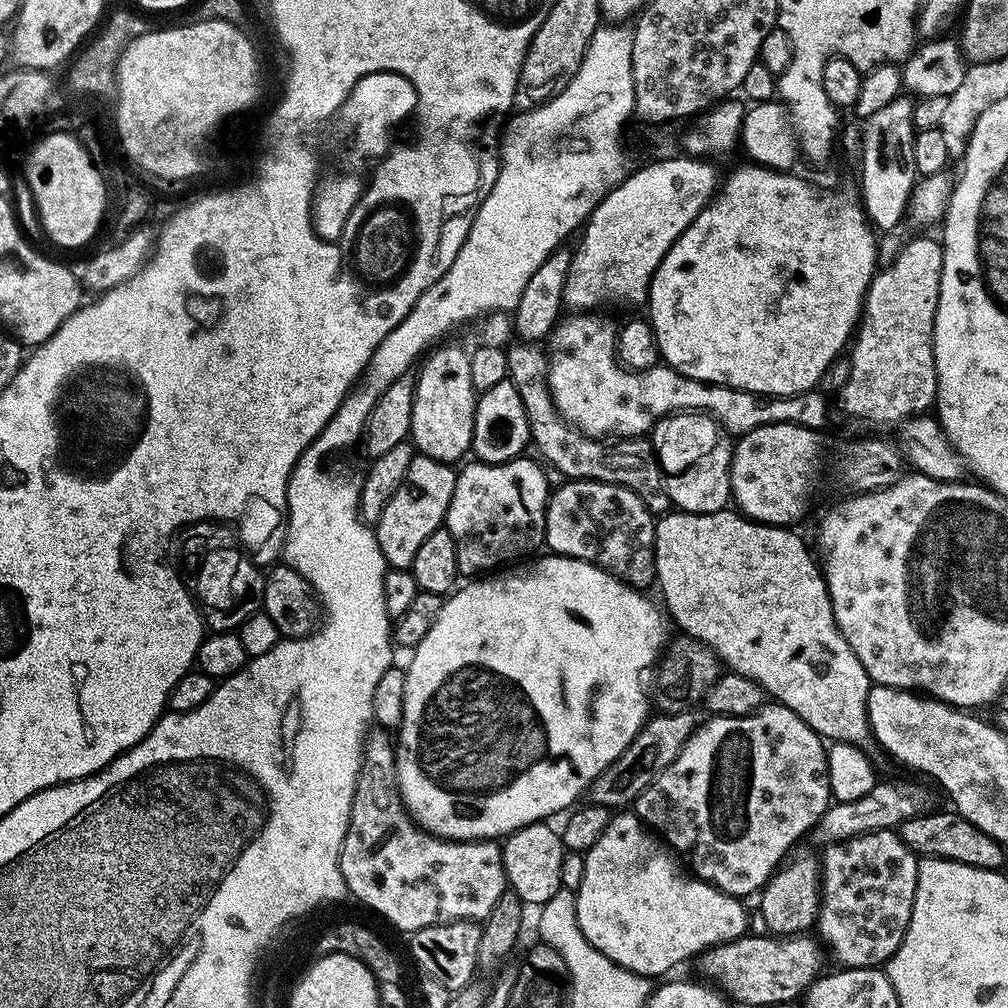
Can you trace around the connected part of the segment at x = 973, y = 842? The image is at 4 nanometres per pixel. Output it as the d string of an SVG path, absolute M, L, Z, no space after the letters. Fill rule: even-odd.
M933 810L925 812L922 816L903 820L898 825L898 835L901 842L920 858L953 860L954 862L962 862L966 866L993 870L1005 867L1003 864L1006 851L999 842L976 828L974 823L968 822L955 810L948 810L948 812Z

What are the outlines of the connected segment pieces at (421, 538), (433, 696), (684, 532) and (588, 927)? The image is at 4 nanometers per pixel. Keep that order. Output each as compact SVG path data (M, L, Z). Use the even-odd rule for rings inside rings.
M419 454L410 462L410 470L406 470L406 478L402 478L402 486L386 502L386 510L382 510L382 518L374 525L376 541L384 555L384 563L388 568L411 569L414 554L434 530L442 527L450 498L454 494L457 469L441 460Z
M544 554L541 560L525 568L515 568L487 578L473 579L465 583L468 584L465 588L457 587L443 601L437 620L415 646L412 661L406 664L406 698L402 702L400 727L394 732L396 790L408 815L441 840L495 841L507 837L522 826L552 818L548 816L563 808L571 809L571 804L587 793L592 780L598 778L598 774L602 774L602 770L606 770L606 766L610 766L610 762L614 762L614 758L618 758L626 746L630 746L650 716L650 692L644 689L644 676L640 672L646 671L648 667L649 671L664 651L665 613L659 607L656 609L644 597L647 595L641 589L623 584L617 576L611 576L604 568L585 560Z
M728 506L716 513L686 513L679 510L669 510L663 513L657 519L654 538L656 584L664 595L663 607L671 623L673 620L680 627L677 629L683 635L692 636L698 642L710 646L725 669L752 679L775 703L784 704L790 710L794 710L794 714L798 714L798 718L802 718L802 722L806 722L825 741L852 744L856 748L867 749L868 743L871 745L874 740L871 726L868 724L868 695L873 687L872 679L866 674L862 662L858 662L854 650L848 645L846 638L836 625L836 619L832 613L832 599L813 549L810 544L810 549L808 549L807 542L798 533L792 531L796 530L778 524L758 524L755 520L748 519L747 516Z
M617 811L592 847L583 853L582 860L584 873L580 876L580 889L574 892L576 925L593 948L640 976L657 978L675 964L691 956L693 959L716 944L737 940L749 931L748 912L740 905L741 901L689 874L683 867L680 869L677 857L649 831L635 811Z

